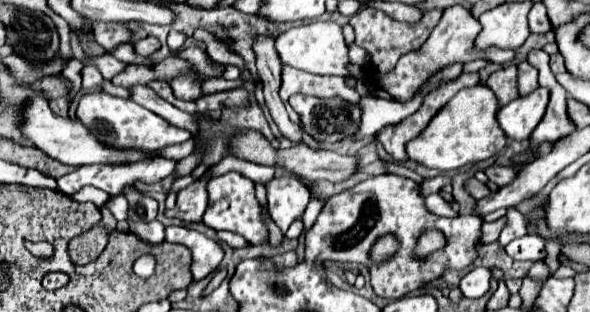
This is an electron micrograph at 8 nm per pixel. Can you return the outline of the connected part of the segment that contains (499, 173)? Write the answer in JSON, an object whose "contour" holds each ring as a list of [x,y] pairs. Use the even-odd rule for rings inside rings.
{"contour":[[[493,164],[493,166],[485,168],[485,174],[497,186],[505,186],[505,184],[509,184],[517,176],[517,170],[511,168],[511,166],[497,166],[497,164]]]}

